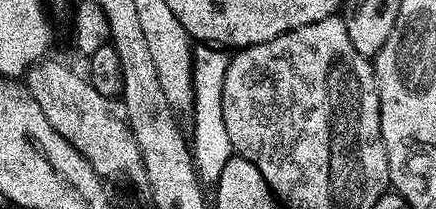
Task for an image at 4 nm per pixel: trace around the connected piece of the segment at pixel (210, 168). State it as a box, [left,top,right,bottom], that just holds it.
[191,46,235,188]

